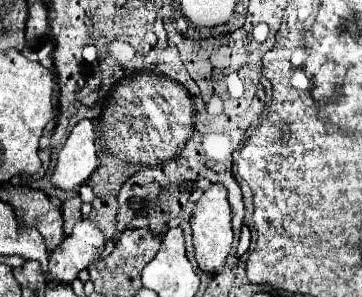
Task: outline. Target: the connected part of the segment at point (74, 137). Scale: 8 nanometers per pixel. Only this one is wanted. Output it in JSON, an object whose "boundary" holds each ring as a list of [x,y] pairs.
{"boundary":[[[81,119],[69,133],[63,149],[59,151],[51,183],[65,191],[77,191],[89,175],[97,169],[99,157],[93,145],[95,129],[89,119]]]}

